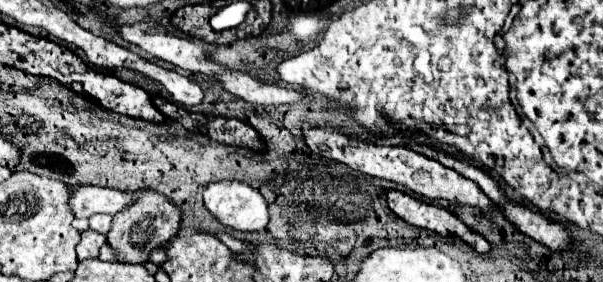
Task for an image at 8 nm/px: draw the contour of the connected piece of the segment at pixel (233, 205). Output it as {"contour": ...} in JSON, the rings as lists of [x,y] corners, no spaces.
{"contour":[[[222,180],[208,184],[204,206],[220,224],[238,232],[262,232],[268,226],[268,210],[262,194],[244,182]]]}

